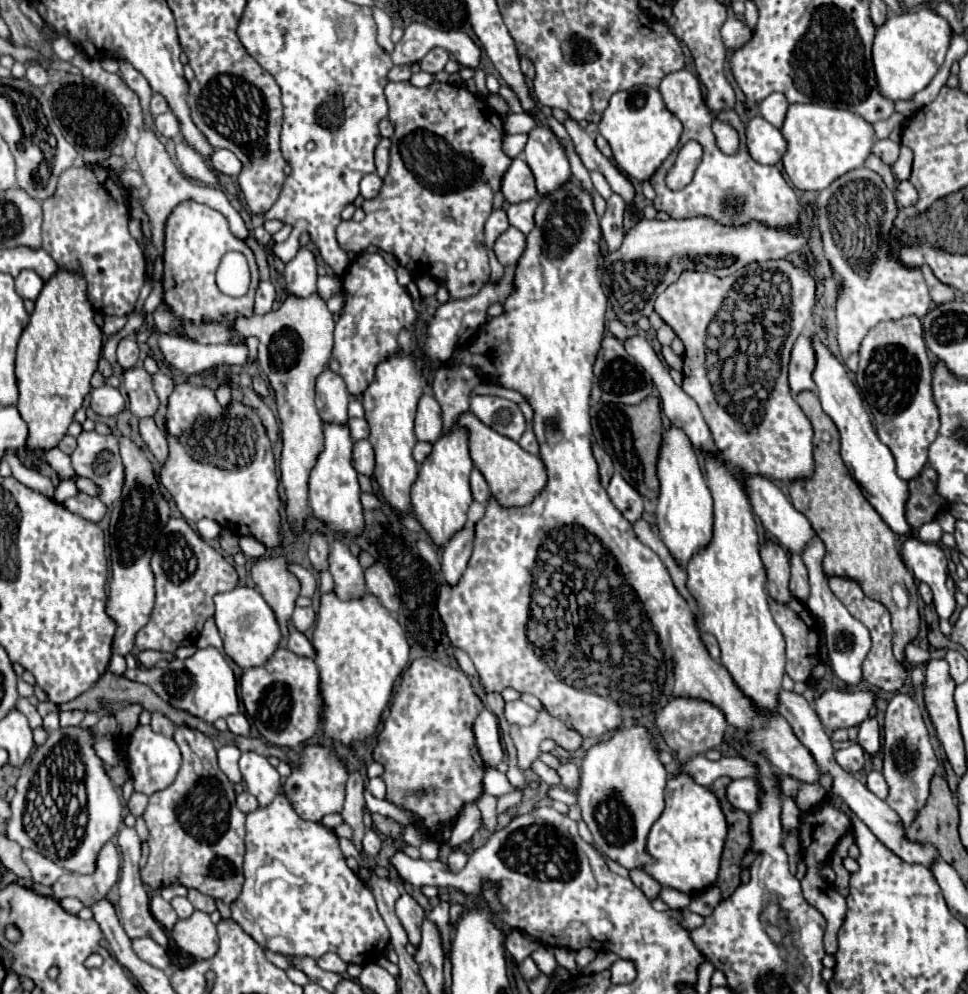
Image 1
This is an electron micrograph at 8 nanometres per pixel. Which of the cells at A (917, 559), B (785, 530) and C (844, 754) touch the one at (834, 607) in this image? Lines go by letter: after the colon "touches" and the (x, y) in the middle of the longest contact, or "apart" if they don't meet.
A: apart
B: touches (808, 545)
C: apart

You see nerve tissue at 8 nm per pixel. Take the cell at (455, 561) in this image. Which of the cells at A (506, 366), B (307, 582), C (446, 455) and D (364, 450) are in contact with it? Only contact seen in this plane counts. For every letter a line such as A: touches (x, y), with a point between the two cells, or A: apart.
A: touches (467, 562)
B: apart
C: touches (455, 533)
D: apart

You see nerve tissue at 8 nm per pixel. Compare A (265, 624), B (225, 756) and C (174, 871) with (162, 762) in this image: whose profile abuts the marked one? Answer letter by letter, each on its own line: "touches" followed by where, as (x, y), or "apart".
A: apart
B: apart
C: touches (177, 772)

